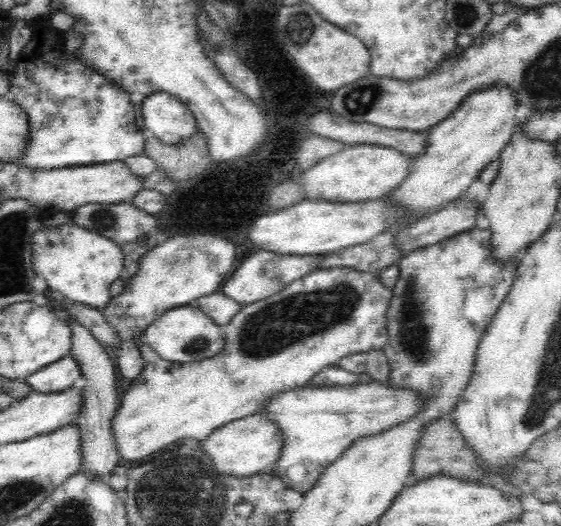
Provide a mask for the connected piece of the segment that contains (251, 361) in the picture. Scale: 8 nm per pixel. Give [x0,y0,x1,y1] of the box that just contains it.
[111,267,391,466]

